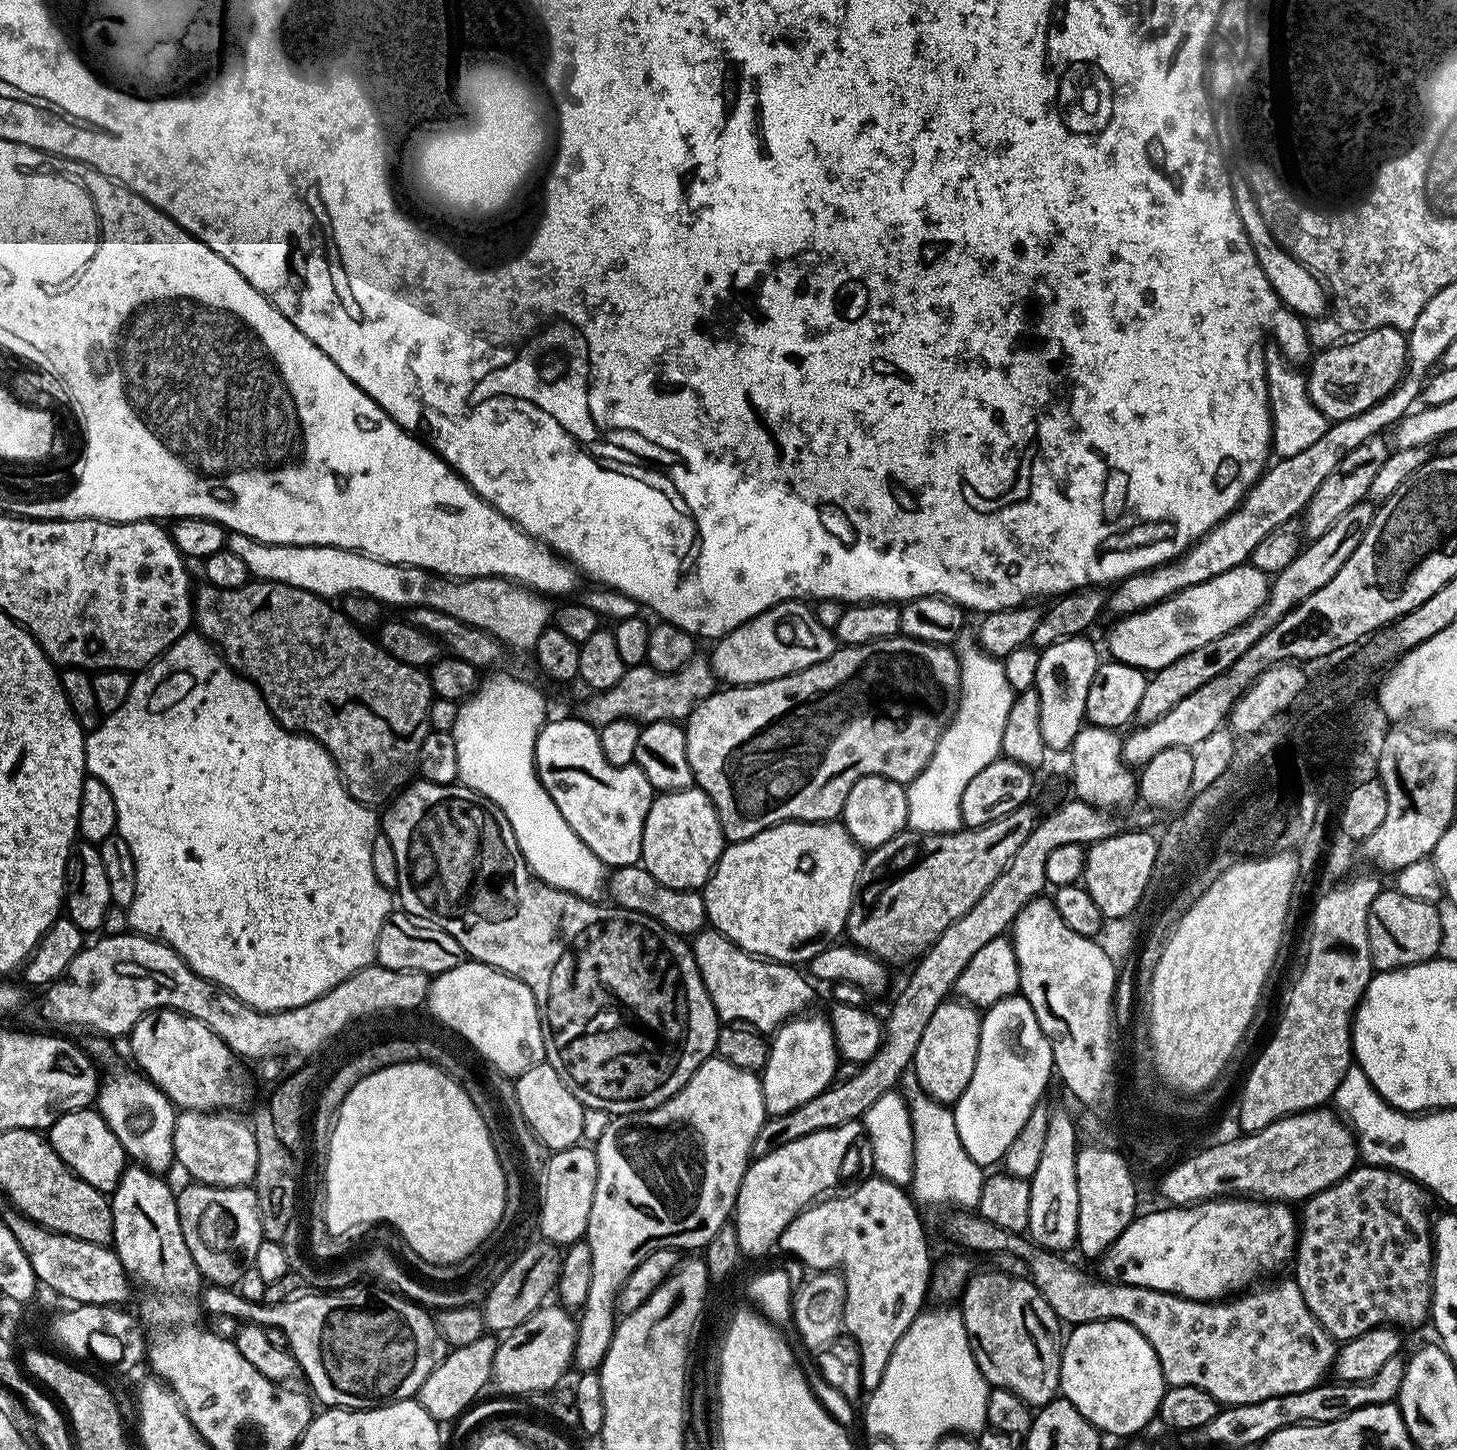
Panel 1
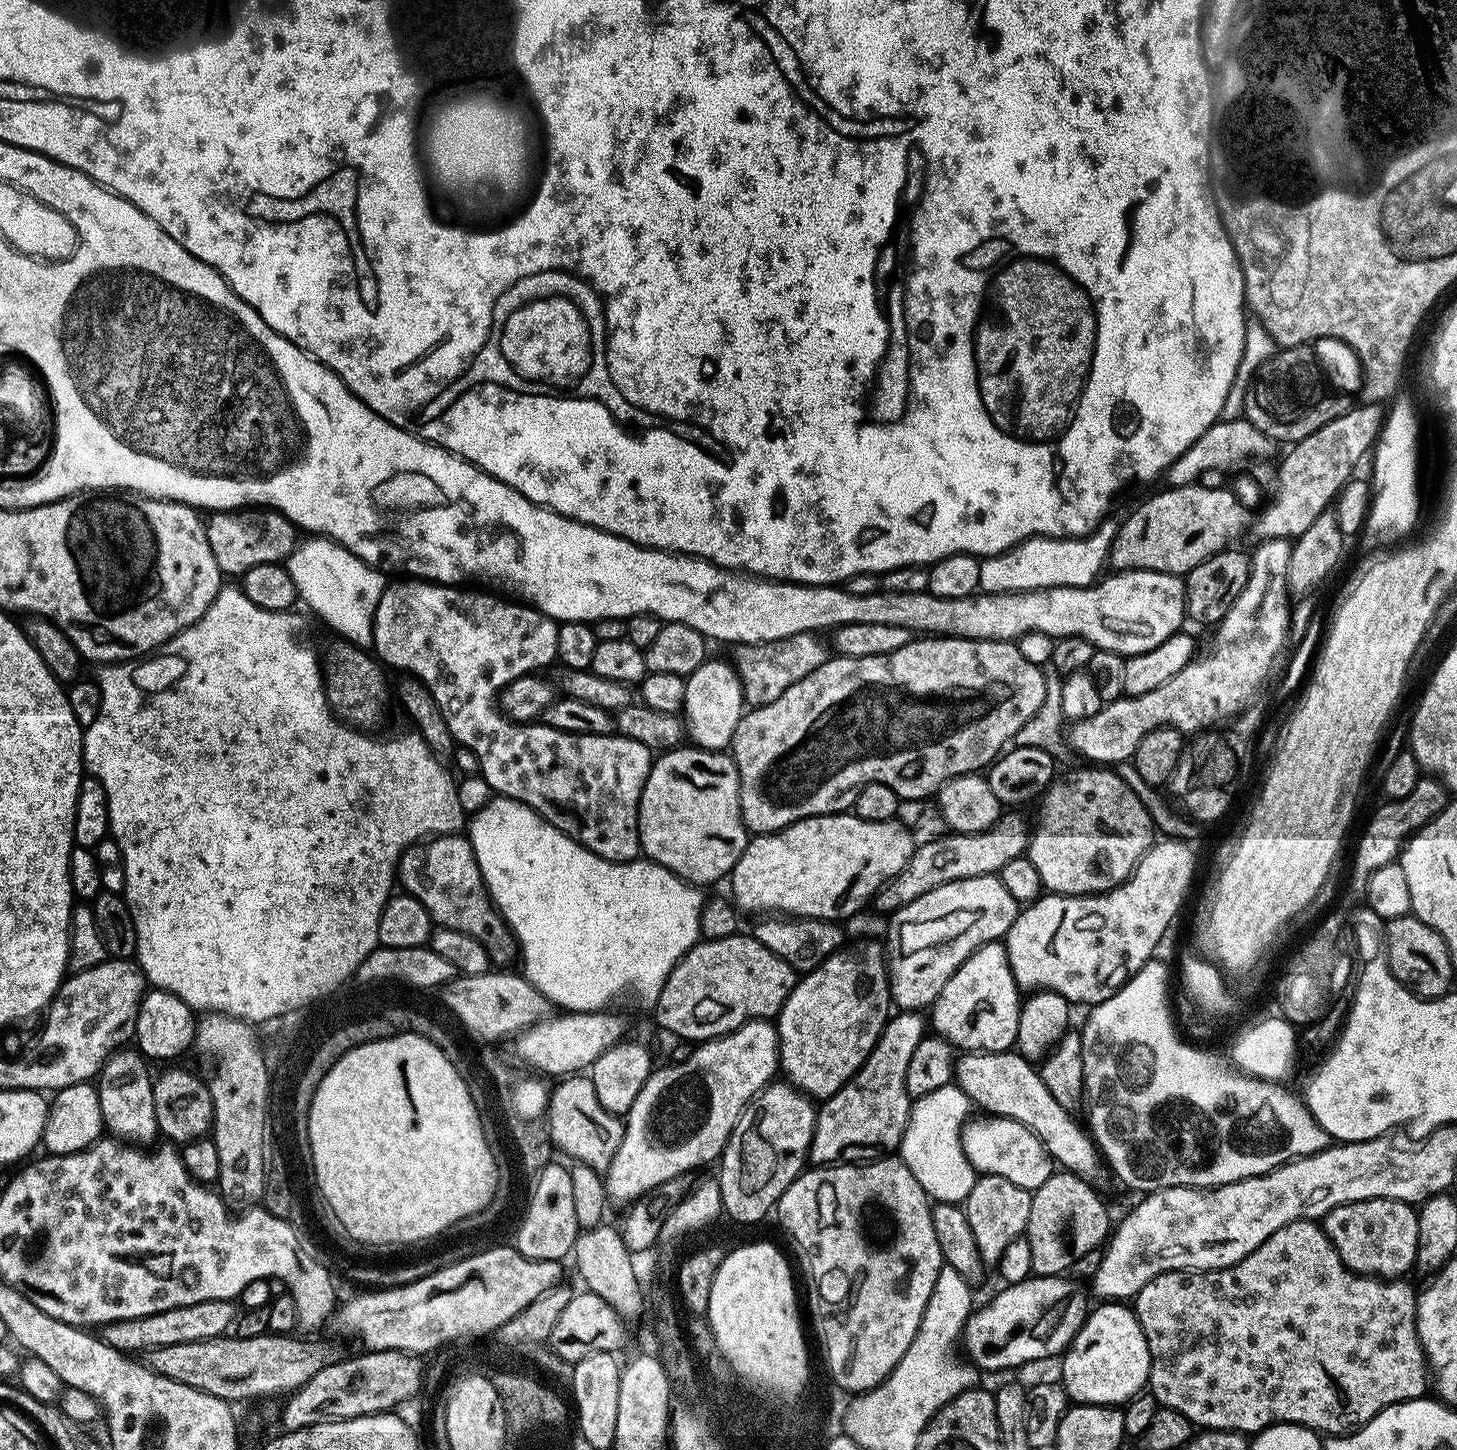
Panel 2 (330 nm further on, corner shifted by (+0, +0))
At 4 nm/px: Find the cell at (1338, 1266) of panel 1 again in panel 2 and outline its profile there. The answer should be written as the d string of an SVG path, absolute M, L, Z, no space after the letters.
M1359 1200L1353 1204L1340 1204L1332 1208L1322 1218L1322 1227L1330 1242L1338 1250L1342 1262L1351 1272L1359 1272L1361 1276L1377 1278L1400 1278L1404 1272L1413 1271L1418 1250L1418 1218L1417 1209L1401 1200Z

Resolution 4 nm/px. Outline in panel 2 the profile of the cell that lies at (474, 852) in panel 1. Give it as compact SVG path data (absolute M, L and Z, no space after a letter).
M440 834L427 842L405 848L398 861L398 880L404 883L403 891L407 895L422 902L437 925L457 929L470 934L475 940L481 940L493 965L511 965L508 963L512 956L514 960L514 937L504 917L488 899L488 890L472 848L463 835Z

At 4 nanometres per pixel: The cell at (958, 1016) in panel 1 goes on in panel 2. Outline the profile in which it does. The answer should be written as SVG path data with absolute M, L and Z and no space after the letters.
M993 942L984 944L970 958L966 958L966 962L962 962L962 966L950 978L950 982L946 982L946 986L942 986L942 994L938 994L938 998L930 1006L932 1012L932 1020L930 1016L930 1024L934 1027L935 1035L940 1036L943 1040L949 1040L952 1047L964 1052L1007 1052L1015 1045L1016 1035L1018 1034L1018 1018L1020 1017L1020 1006L1022 1003L1022 989L1017 984L1014 974L1010 970L1010 962L1008 961L1008 952L1004 949L1003 943Z

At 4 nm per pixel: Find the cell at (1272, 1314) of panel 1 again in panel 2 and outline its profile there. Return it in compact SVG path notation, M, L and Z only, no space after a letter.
M1295 1220L1286 1226L1282 1226L1282 1230L1270 1234L1270 1238L1266 1238L1266 1242L1262 1242L1262 1246L1258 1246L1246 1258L1242 1258L1236 1264L1231 1264L1228 1268L1214 1268L1206 1272L1167 1272L1166 1274L1162 1274L1158 1278L1146 1282L1146 1286L1142 1286L1142 1290L1134 1297L1134 1311L1144 1331L1144 1337L1150 1350L1150 1358L1152 1359L1152 1365L1148 1371L1147 1387L1154 1394L1159 1407L1173 1408L1182 1414L1186 1414L1186 1418L1190 1418L1190 1422L1200 1430L1223 1430L1225 1432L1255 1434L1263 1432L1264 1429L1272 1427L1273 1424L1300 1424L1304 1428L1313 1429L1321 1434L1347 1434L1355 1432L1357 1428L1370 1423L1382 1409L1388 1408L1392 1404L1401 1404L1404 1400L1421 1399L1427 1393L1424 1392L1427 1388L1429 1391L1430 1373L1428 1370L1428 1357L1424 1355L1420 1339L1418 1338L1418 1330L1416 1329L1416 1297L1418 1292L1415 1287L1412 1289L1406 1281L1407 1279L1404 1278L1377 1278L1374 1276L1361 1276L1359 1272L1351 1272L1342 1262L1338 1250L1330 1242L1330 1238L1324 1232L1323 1227L1311 1220Z

